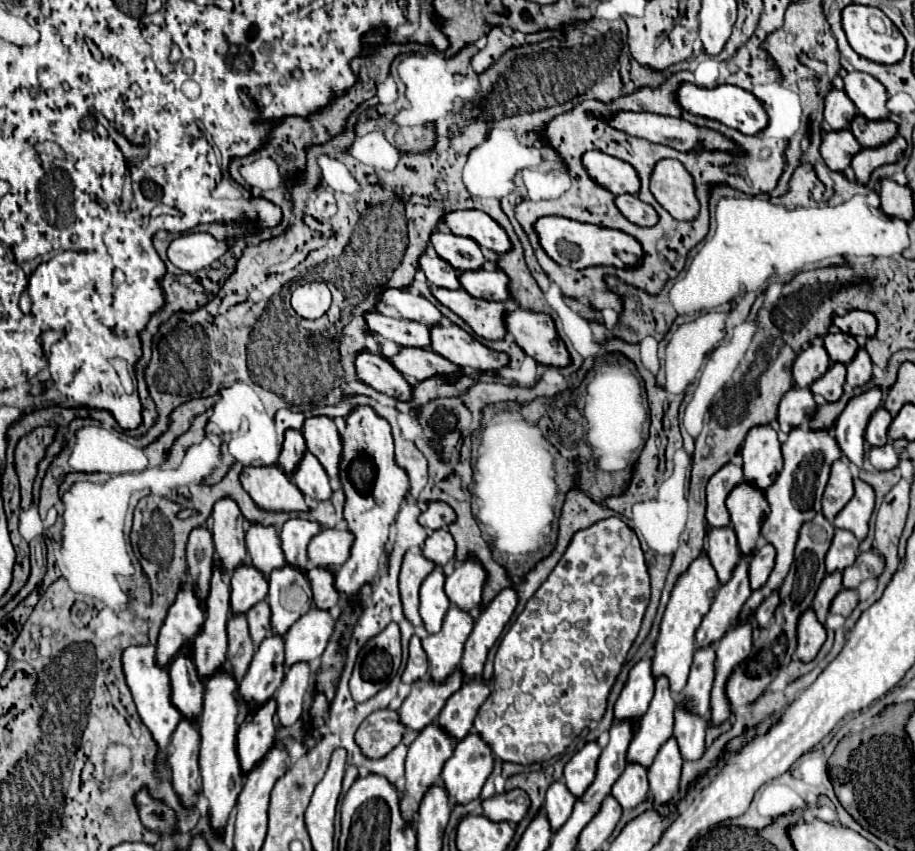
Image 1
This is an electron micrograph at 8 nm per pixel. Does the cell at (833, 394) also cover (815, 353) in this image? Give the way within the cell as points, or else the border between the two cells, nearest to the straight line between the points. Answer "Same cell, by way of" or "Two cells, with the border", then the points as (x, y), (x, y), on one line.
Two cells, with the border (810, 389), (811, 385), (817, 379), (819, 379), (821, 375), (824, 375), (827, 372), (827, 369), (832, 365), (832, 362)

